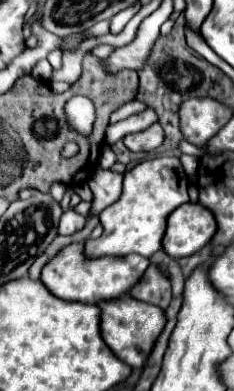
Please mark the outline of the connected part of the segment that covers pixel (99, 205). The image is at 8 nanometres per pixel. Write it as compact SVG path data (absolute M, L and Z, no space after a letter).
M96 169L88 181L86 181L92 189L92 207L90 213L86 215L86 219L92 219L94 215L98 215L104 207L112 205L122 191L122 175L120 173L112 173L108 169Z

